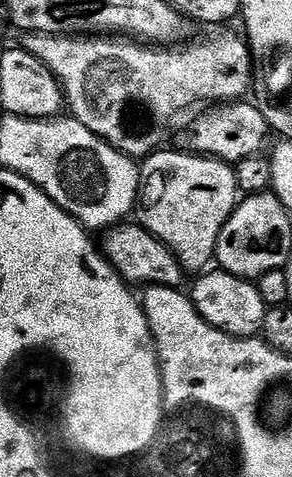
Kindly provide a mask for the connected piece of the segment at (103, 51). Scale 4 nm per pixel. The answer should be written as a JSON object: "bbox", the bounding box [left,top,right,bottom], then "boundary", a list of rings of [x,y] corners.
{"bbox":[25,32,253,158],"boundary":[[[223,32],[208,40],[195,40],[179,46],[144,46],[130,38],[108,38],[103,34],[85,36],[48,36],[31,34],[25,47],[57,78],[63,88],[65,108],[81,126],[104,140],[109,146],[132,158],[146,158],[164,147],[167,127],[182,112],[200,106],[222,106],[239,102],[251,88],[253,61],[248,43],[242,35]]]}

